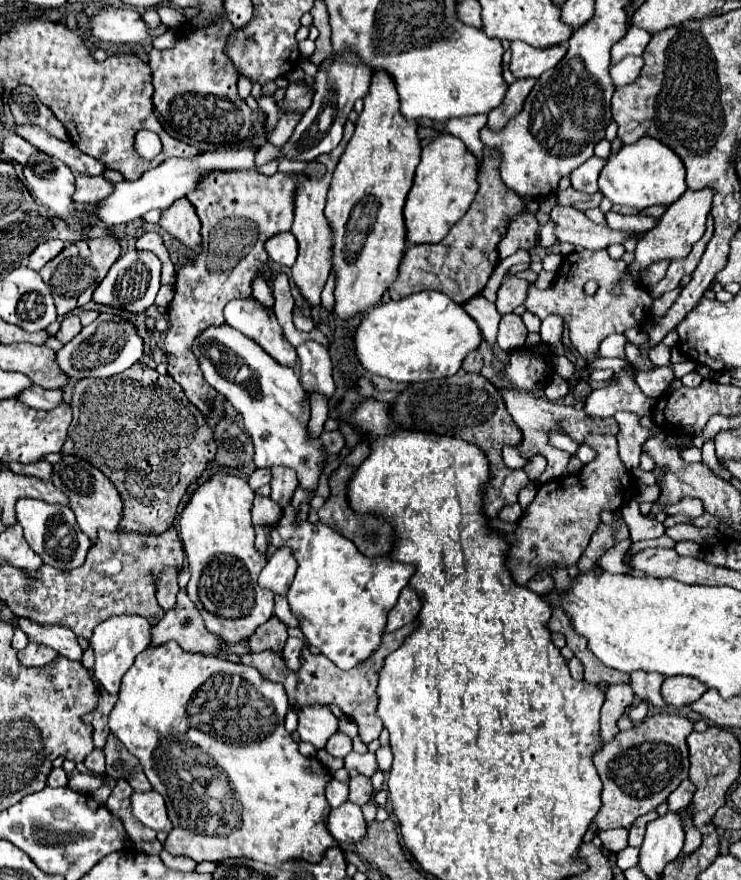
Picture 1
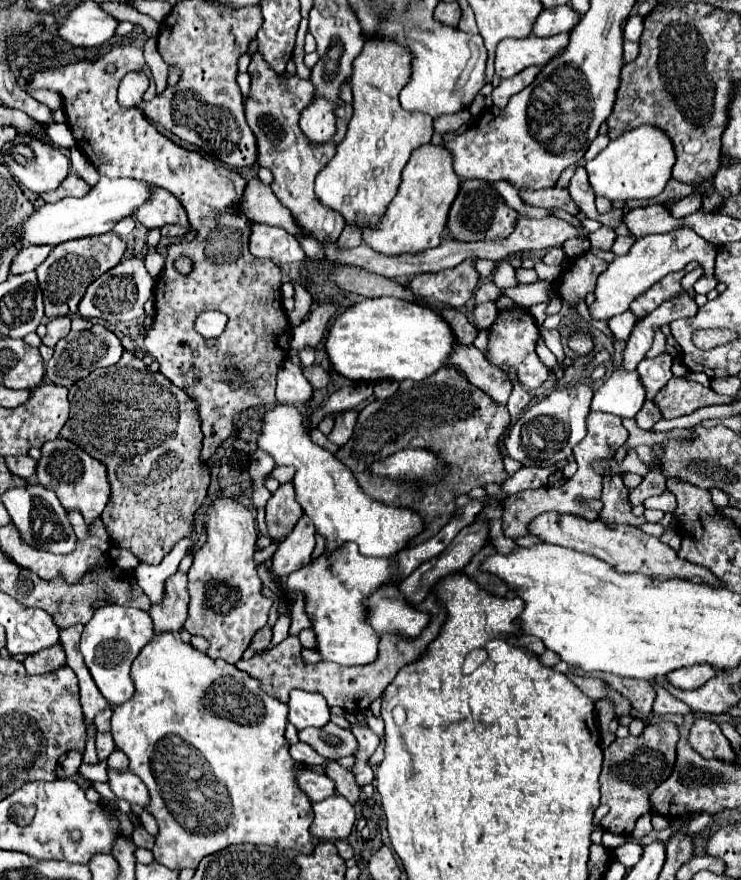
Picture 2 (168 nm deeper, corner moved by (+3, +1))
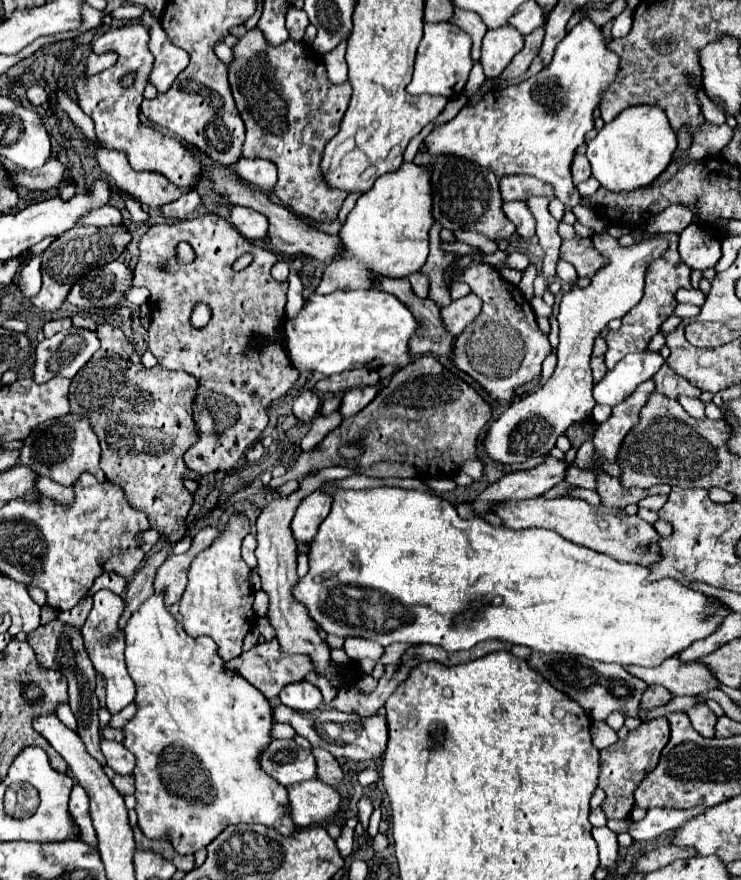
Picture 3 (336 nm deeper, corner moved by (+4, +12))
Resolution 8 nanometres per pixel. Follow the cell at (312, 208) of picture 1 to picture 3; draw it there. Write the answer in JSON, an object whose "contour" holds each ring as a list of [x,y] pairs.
{"contour":[[[250,29],[234,45],[234,59],[228,63],[228,81],[232,87],[232,97],[236,109],[246,125],[246,139],[242,143],[242,157],[248,159],[268,159],[278,169],[276,197],[290,207],[294,213],[304,217],[330,217],[334,221],[346,199],[346,191],[328,187],[324,181],[320,161],[326,143],[338,133],[340,121],[350,103],[350,83],[332,83],[326,77],[326,67],[320,55],[312,55],[312,49],[302,41],[288,39],[282,45],[274,47],[266,41],[260,29]]]}

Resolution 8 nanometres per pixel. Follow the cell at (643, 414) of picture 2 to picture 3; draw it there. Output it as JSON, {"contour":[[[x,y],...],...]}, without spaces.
{"contour":[[[652,379],[640,383],[622,403],[614,405],[610,419],[604,421],[594,433],[594,439],[592,439],[594,447],[598,447],[598,451],[606,451],[606,459],[610,459],[612,463],[618,457],[618,447],[626,431],[630,431],[630,427],[638,423],[638,411],[644,407],[652,389],[654,389]]]}

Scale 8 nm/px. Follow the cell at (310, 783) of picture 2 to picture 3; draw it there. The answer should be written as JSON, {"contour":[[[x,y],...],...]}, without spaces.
{"contour":[[[276,739],[260,755],[260,769],[282,783],[300,783],[316,777],[316,763],[310,749],[294,743],[294,739]]]}

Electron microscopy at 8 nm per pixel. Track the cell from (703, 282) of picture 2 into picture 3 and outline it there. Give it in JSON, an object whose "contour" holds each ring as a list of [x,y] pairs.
{"contour":[[[690,223],[680,233],[680,245],[678,245],[682,261],[690,269],[710,269],[720,259],[720,237],[712,233],[706,227],[700,227],[696,223]]]}

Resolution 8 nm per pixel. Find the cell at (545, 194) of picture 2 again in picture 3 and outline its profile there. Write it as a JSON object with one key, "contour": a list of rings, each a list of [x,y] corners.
{"contour":[[[504,175],[500,177],[500,195],[504,201],[524,201],[530,195],[542,195],[554,199],[554,191],[546,183],[528,175]]]}

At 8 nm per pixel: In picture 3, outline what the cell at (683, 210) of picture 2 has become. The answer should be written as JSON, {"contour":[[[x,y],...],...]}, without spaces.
{"contour":[[[670,205],[666,211],[654,215],[646,223],[648,233],[682,233],[692,223],[692,213],[684,205]]]}

